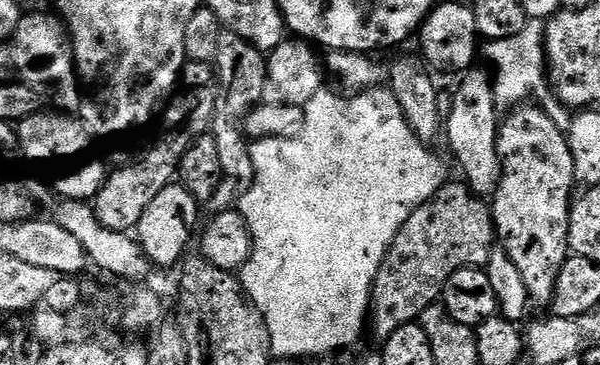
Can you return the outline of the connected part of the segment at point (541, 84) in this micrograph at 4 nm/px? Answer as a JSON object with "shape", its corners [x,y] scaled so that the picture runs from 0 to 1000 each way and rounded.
{"shape":[[[905,52],[880,55],[875,85],[868,85],[863,96],[855,96],[850,107],[828,107],[827,112],[810,115],[808,156],[812,145],[812,167],[818,178],[825,178],[822,192],[822,225],[825,241],[825,282],[830,296],[838,304],[850,304],[873,282],[890,279],[902,304],[908,304],[908,315],[915,326],[922,326],[925,345],[935,362],[945,367],[952,356],[953,301],[947,299],[932,263],[927,260],[918,238],[918,214],[912,205],[912,58]]]}

